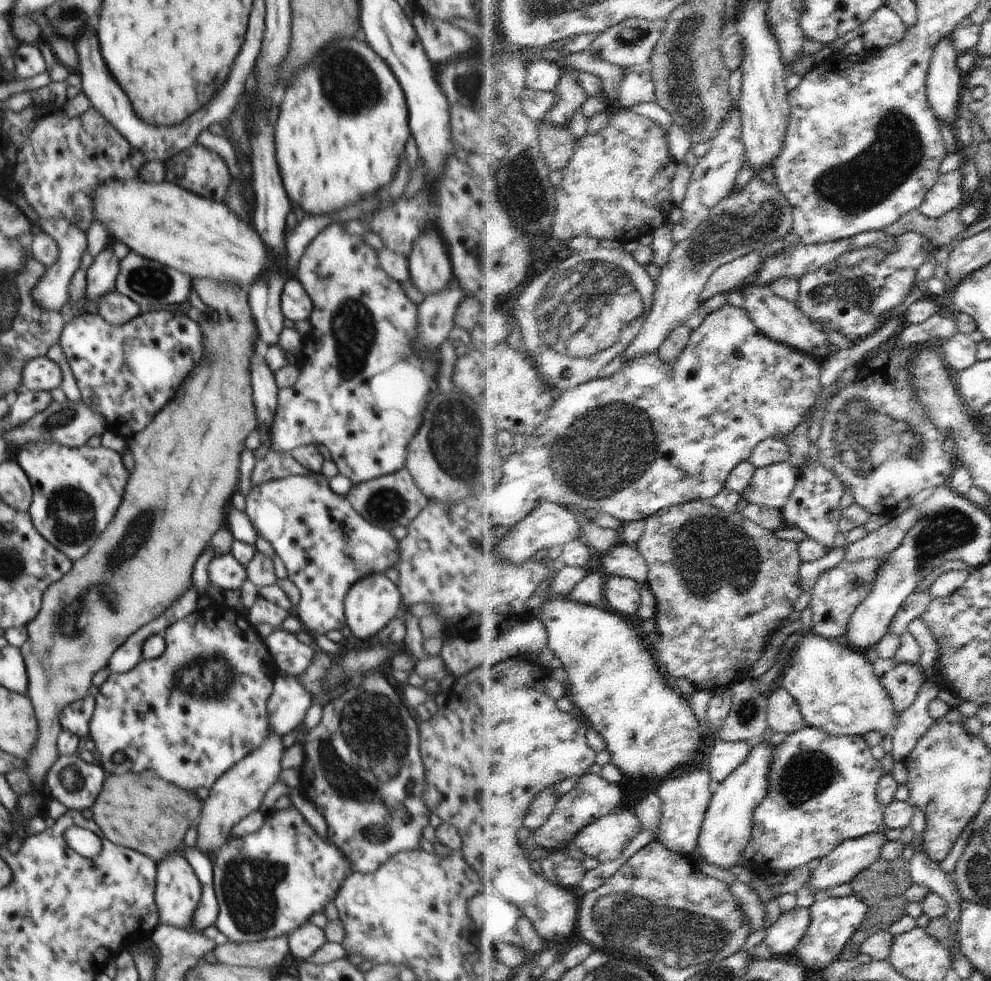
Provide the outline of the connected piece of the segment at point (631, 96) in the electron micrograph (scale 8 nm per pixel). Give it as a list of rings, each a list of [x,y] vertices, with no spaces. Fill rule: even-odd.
[[[649,66],[630,73],[618,88],[618,100],[622,108],[632,109],[643,103],[657,100],[657,83]]]

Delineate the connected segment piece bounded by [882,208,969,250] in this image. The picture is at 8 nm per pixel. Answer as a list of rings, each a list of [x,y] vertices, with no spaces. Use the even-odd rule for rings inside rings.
[[[958,208],[950,210],[945,216],[930,219],[921,211],[906,214],[897,224],[884,228],[882,232],[900,237],[908,232],[918,232],[936,249],[944,248],[960,236],[969,226],[960,221]]]

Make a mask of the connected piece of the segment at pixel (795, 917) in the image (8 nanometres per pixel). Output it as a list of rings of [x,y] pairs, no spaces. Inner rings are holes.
[[[796,907],[785,913],[782,919],[770,928],[764,943],[772,947],[777,956],[798,950],[808,930],[812,927],[812,914],[810,907]]]

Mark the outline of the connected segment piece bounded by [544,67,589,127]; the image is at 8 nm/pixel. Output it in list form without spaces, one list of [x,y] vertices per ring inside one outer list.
[[[570,67],[563,68],[562,81],[555,91],[559,96],[559,104],[544,118],[544,121],[559,127],[568,127],[570,122],[568,119],[574,118],[578,108],[582,108],[584,103],[588,102],[588,94],[577,78],[578,71]]]

